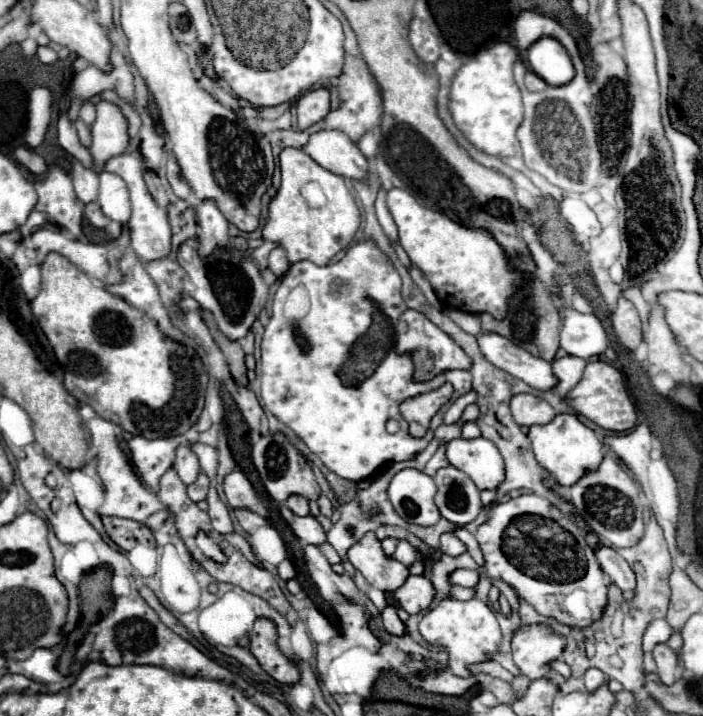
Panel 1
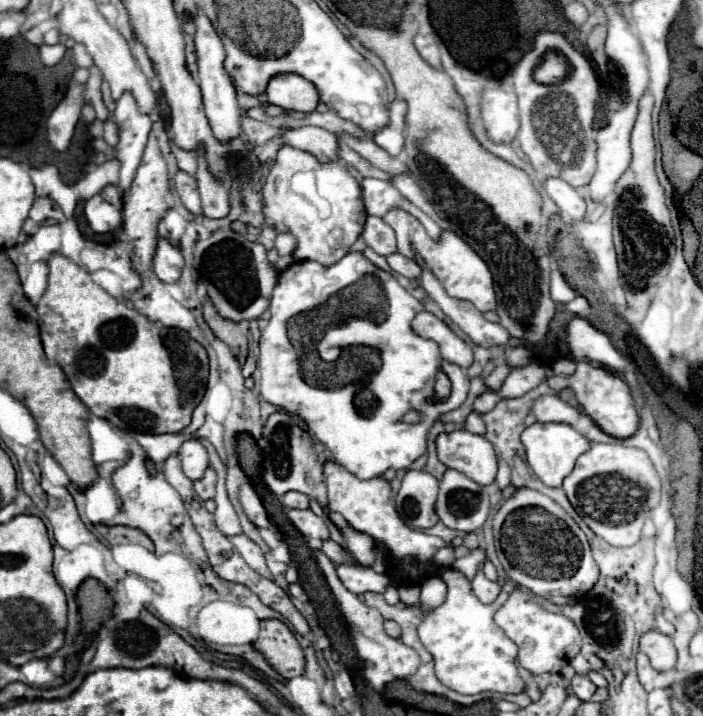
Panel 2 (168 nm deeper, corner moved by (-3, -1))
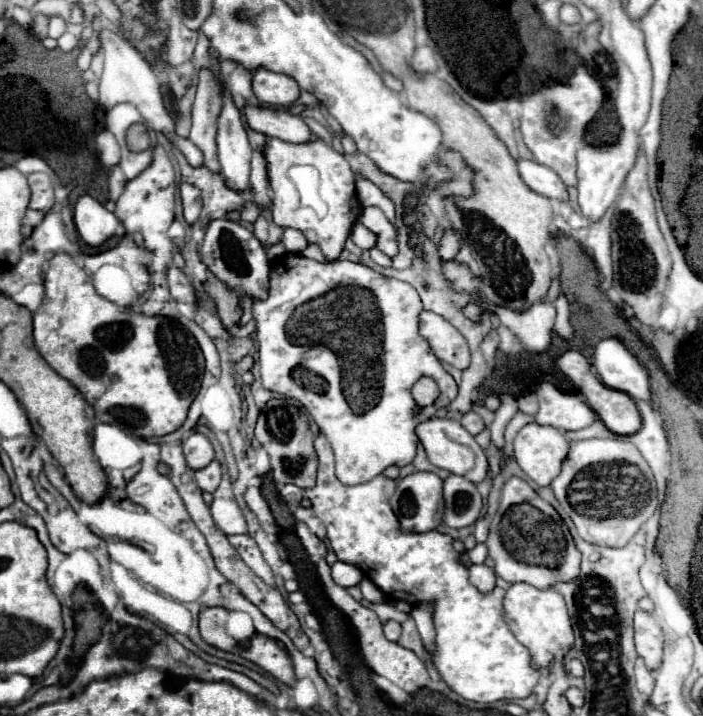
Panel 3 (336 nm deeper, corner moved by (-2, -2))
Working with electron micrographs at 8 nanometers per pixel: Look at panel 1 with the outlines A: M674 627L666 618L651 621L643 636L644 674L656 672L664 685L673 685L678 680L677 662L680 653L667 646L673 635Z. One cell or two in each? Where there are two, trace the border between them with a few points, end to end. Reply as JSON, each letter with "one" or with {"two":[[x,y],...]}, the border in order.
{"A":{"two":[[665,643],[660,642],[651,652],[655,670]]}}

